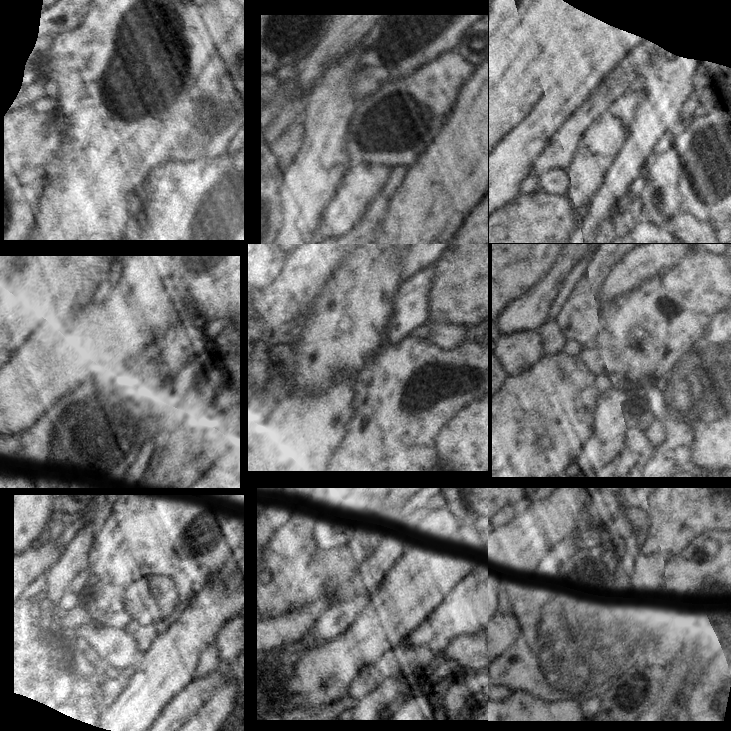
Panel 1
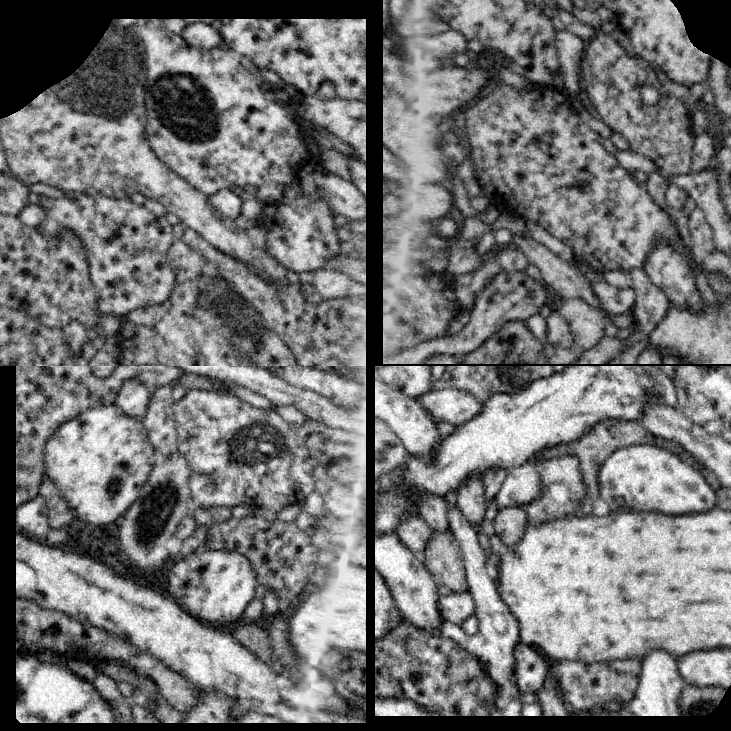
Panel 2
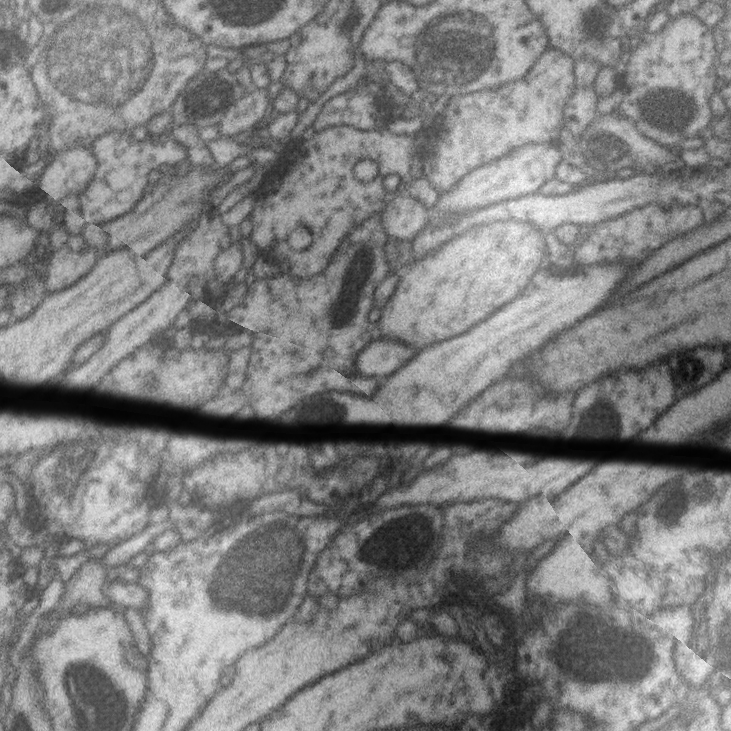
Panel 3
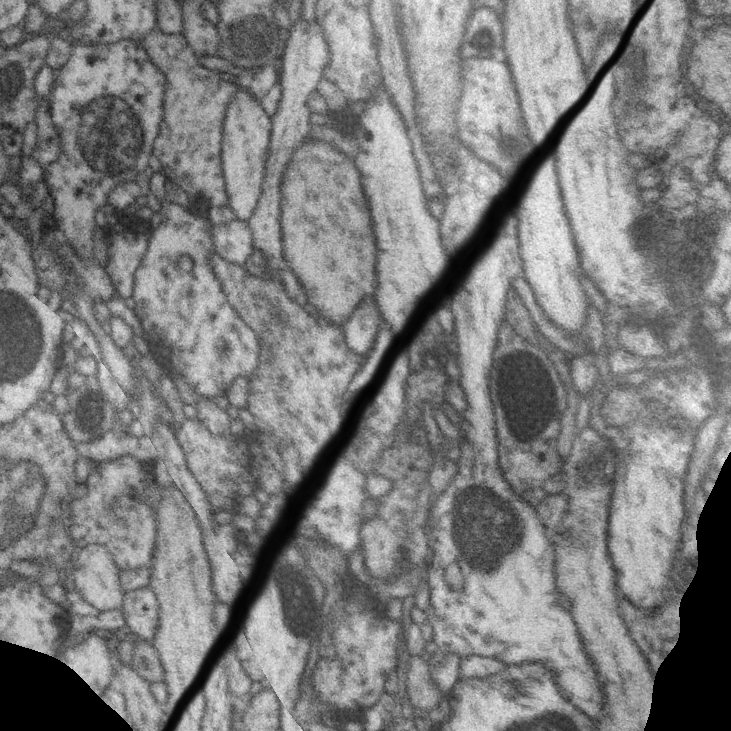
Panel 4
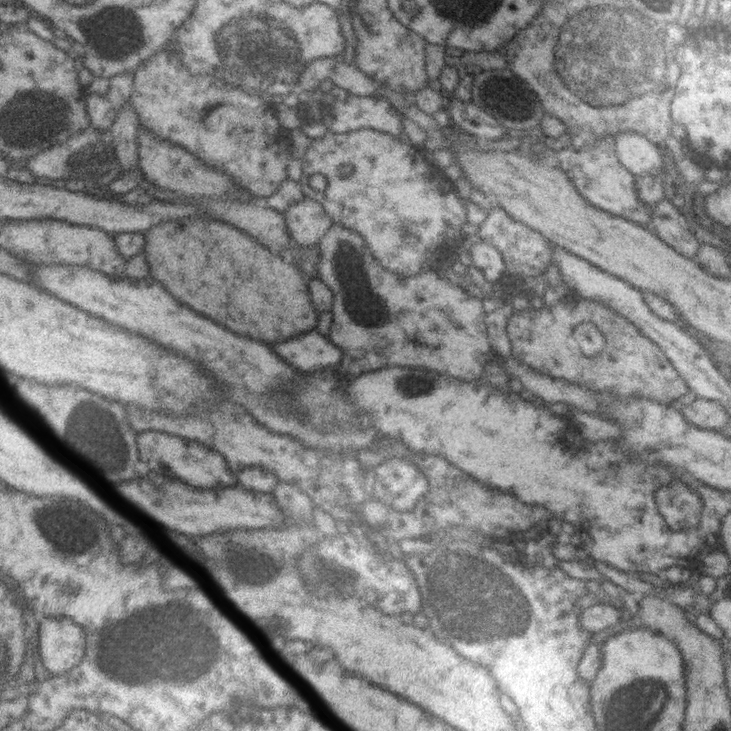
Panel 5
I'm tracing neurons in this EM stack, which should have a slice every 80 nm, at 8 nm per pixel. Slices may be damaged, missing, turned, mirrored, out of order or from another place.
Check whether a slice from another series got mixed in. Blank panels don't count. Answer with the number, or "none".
2

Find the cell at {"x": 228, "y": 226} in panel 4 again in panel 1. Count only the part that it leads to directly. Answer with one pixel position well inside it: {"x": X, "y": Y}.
{"x": 518, "y": 351}

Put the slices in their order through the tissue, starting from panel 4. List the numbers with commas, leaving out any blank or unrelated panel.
4, 3, 5, 1

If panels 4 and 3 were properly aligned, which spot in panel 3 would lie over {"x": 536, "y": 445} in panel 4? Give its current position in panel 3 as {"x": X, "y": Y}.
{"x": 361, "y": 573}

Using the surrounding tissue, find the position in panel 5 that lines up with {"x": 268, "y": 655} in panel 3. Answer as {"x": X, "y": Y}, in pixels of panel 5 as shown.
{"x": 463, "y": 673}

